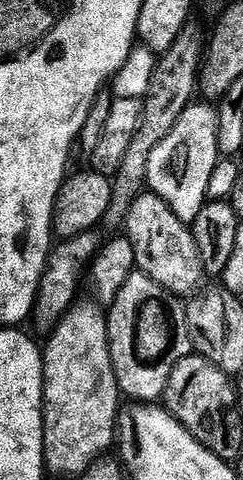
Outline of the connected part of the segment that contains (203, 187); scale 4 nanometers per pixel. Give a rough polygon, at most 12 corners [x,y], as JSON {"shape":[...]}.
{"shape":[[193,102],[154,146],[147,187],[191,225],[222,159]]}

